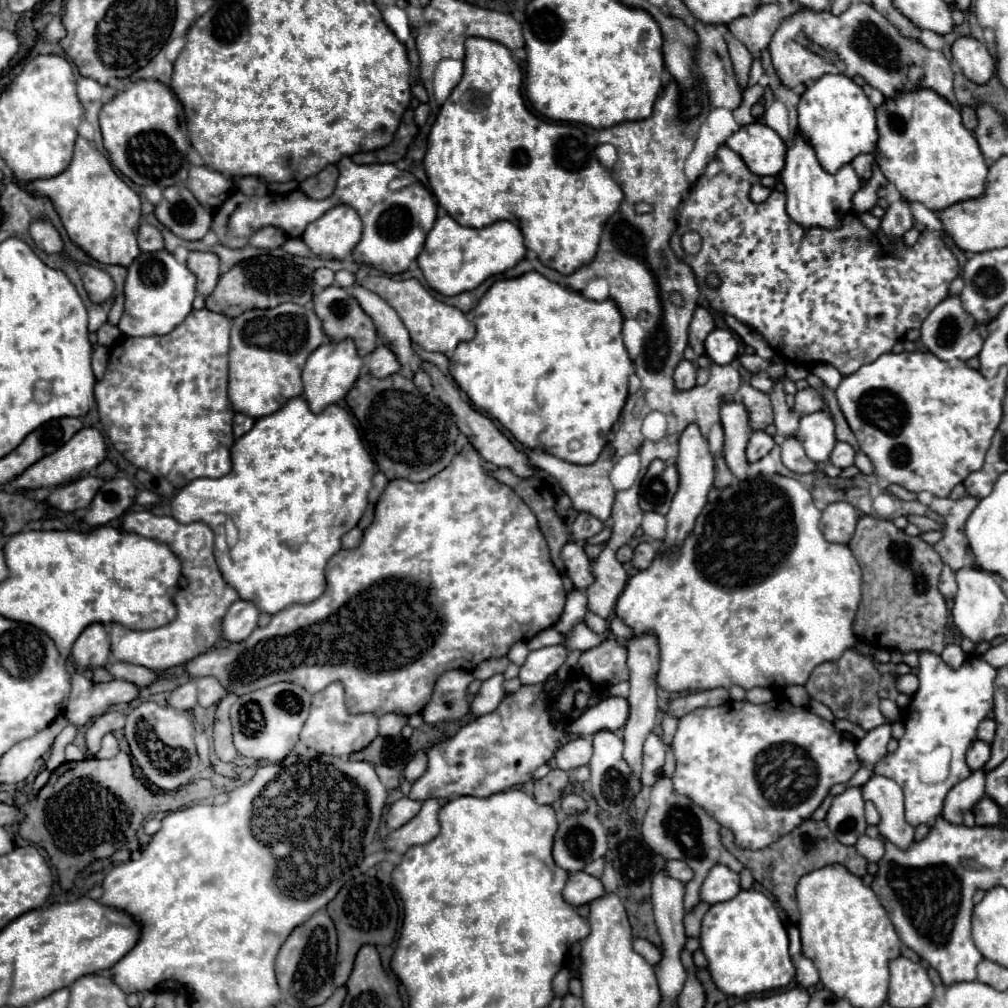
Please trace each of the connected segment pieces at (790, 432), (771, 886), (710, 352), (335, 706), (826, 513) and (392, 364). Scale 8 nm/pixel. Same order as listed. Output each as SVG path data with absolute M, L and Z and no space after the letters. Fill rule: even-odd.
M775 381L775 387L773 387L773 391L771 391L769 395L771 395L773 411L775 411L777 435L779 435L781 439L795 437L795 435L797 435L797 429L799 429L799 419L801 419L801 415L787 407L787 403L785 403L785 391L783 391L781 381Z
M813 817L803 821L803 825L797 825L791 833L785 833L779 841L775 841L775 843L767 845L765 849L759 849L759 851L749 851L749 849L737 847L733 843L731 831L727 831L725 827L719 829L719 837L721 837L725 849L729 849L745 867L749 867L755 881L765 885L765 889L769 889L775 895L775 899L779 901L783 911L789 915L791 923L797 923L797 919L799 919L799 911L795 907L795 885L797 885L799 877L811 873L813 869L821 869L827 865L843 865L853 875L863 877L865 867L867 867L865 857L861 857L853 847L841 845L839 841L835 841L833 833L827 829L827 823L815 821Z
M715 329L705 339L705 353L717 365L727 365L737 357L739 343L729 329Z
M339 681L327 685L323 691L313 695L311 713L299 735L299 739L309 749L315 749L317 753L337 755L337 757L347 757L355 751L365 749L375 737L377 737L377 717L373 713L359 713L359 715L349 713L345 705L345 691Z
M831 503L823 509L821 531L831 543L849 543L857 525L857 511L849 503Z
M385 345L377 347L369 357L367 357L367 365L369 365L369 373L377 379L389 377L393 373L397 373L401 369L395 353L391 353L391 349L387 349Z

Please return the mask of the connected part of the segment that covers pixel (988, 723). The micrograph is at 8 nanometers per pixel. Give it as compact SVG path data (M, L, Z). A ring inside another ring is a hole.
M993 719L981 721L979 731L977 731L977 739L985 741L985 743L991 743L991 741L995 739L995 721L993 721Z

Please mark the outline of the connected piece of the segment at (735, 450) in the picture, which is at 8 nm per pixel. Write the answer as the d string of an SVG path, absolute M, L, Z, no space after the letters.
M723 401L721 403L721 425L725 431L725 461L737 479L747 479L747 457L745 447L753 433L749 427L749 415L741 401Z

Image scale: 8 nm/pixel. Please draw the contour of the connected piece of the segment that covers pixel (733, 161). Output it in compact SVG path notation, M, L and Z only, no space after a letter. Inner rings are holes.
M727 145L719 147L715 159L707 165L707 171L697 183L693 183L689 197L681 205L677 219L679 227L671 239L671 247L697 275L697 285L709 305L759 331L777 357L783 357L789 363L807 363L805 367L813 363L831 363L845 371L845 375L851 375L879 355L891 353L893 345L905 337L907 331L919 329L927 313L949 295L949 285L959 275L959 261L945 245L943 233L923 229L913 247L907 247L903 239L895 237L891 255L887 255L877 237L853 213L847 213L835 229L811 227L805 233L805 229L787 215L785 193L773 189L769 199L759 205L749 199L751 185L759 181L761 185L773 187L775 177L751 173L735 151ZM689 231L701 235L703 245L697 255L689 255L681 247L681 235ZM709 273L719 275L719 289L707 287L705 279Z

